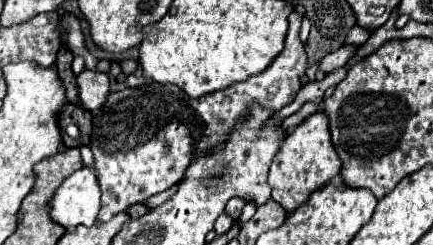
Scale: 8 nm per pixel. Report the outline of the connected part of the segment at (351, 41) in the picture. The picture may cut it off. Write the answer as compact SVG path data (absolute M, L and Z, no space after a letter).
M353 26L353 28L349 30L349 34L347 34L347 38L345 38L343 44L349 44L349 46L361 46L369 36L371 36L369 30L363 30L363 28L359 28L359 26Z

